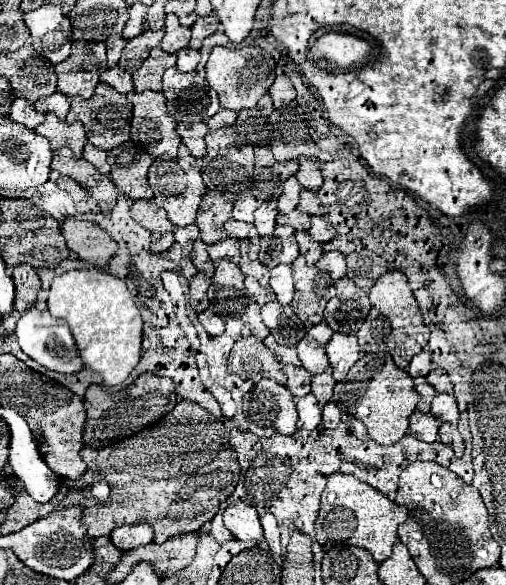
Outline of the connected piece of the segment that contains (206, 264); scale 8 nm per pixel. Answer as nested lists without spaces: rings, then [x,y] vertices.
[[[197,239],[197,241],[193,243],[191,261],[193,261],[193,265],[197,267],[197,271],[205,273],[209,279],[213,277],[213,271],[215,271],[215,267],[213,267],[213,263],[211,263],[209,255],[207,255],[207,245],[205,245],[201,239]]]

